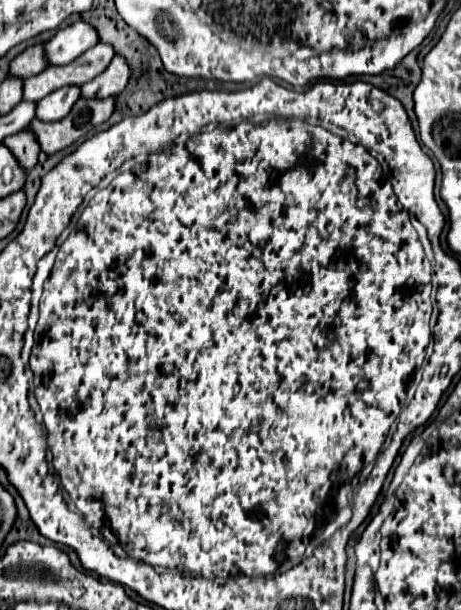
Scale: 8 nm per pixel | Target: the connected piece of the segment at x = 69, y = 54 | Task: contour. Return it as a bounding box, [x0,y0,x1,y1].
[46,21,98,65]

